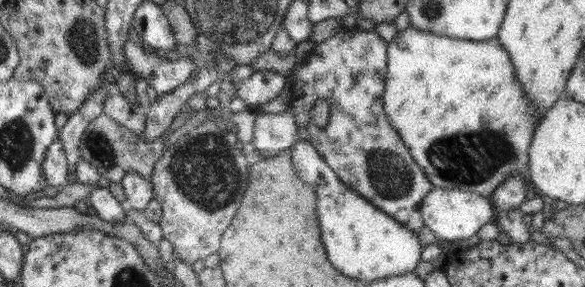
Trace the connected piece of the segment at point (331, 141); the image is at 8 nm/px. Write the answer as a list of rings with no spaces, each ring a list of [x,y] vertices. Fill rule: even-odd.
[[[343,27],[334,36],[327,38],[324,42],[314,45],[312,49],[310,58],[300,67],[296,69],[296,76],[291,82],[291,98],[290,105],[294,105],[291,113],[294,116],[294,120],[297,125],[304,126],[309,134],[309,139],[307,140],[314,148],[319,152],[319,155],[324,159],[324,162],[332,168],[332,170],[338,175],[338,178],[354,192],[357,192],[362,198],[365,198],[370,204],[373,204],[376,208],[379,208],[382,212],[385,212],[388,216],[391,216],[394,220],[397,220],[402,226],[409,228],[414,233],[420,232],[420,229],[425,226],[421,212],[421,202],[423,198],[433,189],[428,177],[425,175],[423,170],[414,162],[408,147],[404,144],[404,141],[400,138],[400,135],[394,130],[391,122],[388,121],[386,117],[386,112],[383,109],[383,92],[385,91],[385,78],[387,73],[387,48],[389,43],[384,41],[378,33],[374,30],[361,30],[360,28],[354,28],[354,31]],[[320,98],[325,98],[330,103],[330,119],[328,124],[324,127],[318,127],[314,125],[312,118],[310,118],[310,110],[312,110],[312,105],[316,100]]]

